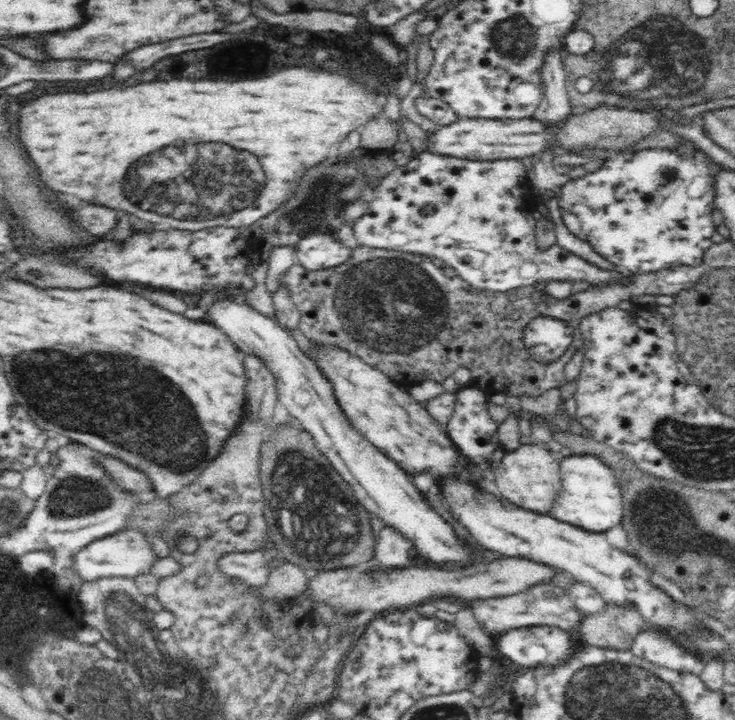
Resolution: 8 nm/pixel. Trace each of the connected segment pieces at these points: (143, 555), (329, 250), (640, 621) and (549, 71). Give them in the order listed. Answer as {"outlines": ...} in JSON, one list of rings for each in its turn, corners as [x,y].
{"outlines":[[[[125,529],[104,538],[98,538],[78,550],[71,569],[77,572],[84,581],[96,581],[99,578],[131,578],[150,573],[150,567],[156,562],[157,555],[152,551],[150,542],[140,531]]],[[[325,234],[306,235],[293,248],[298,264],[310,271],[340,266],[353,254],[353,250],[343,246],[335,236]]],[[[606,602],[602,612],[584,615],[579,624],[580,636],[586,644],[600,648],[630,651],[636,634],[648,628],[644,617],[633,606]]],[[[563,49],[550,50],[545,55],[545,61],[539,72],[544,96],[532,118],[550,127],[562,124],[564,120],[572,116],[566,86],[567,80],[562,64],[563,54]]]]}

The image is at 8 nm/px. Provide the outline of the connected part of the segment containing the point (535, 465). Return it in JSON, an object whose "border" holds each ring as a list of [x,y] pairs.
{"border":[[[525,440],[520,448],[502,458],[496,470],[496,482],[498,482],[500,494],[506,494],[508,500],[512,500],[516,506],[544,514],[552,508],[554,492],[560,490],[558,462],[548,450],[544,450],[543,446],[540,448],[540,445]]]}

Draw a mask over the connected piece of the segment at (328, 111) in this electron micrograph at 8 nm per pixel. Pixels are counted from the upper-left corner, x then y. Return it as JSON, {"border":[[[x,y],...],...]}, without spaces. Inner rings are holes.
{"border":[[[286,68],[282,72],[258,80],[146,82],[138,86],[112,88],[92,94],[44,94],[20,110],[18,138],[26,146],[32,162],[38,166],[40,178],[52,190],[72,194],[80,200],[98,206],[108,206],[126,214],[134,214],[152,224],[164,224],[178,230],[202,230],[216,226],[241,228],[258,223],[266,214],[270,214],[270,206],[262,202],[282,200],[282,203],[285,203],[295,192],[296,182],[302,174],[308,168],[326,160],[330,156],[330,148],[338,144],[342,136],[354,132],[370,118],[380,116],[382,106],[376,102],[376,98],[378,92],[374,88],[370,90],[364,84],[352,80],[350,76],[338,76],[336,72],[306,68]],[[254,154],[258,156],[266,172],[266,186],[262,186],[264,172],[256,162]],[[196,174],[206,176],[196,182]],[[204,200],[214,200],[210,205],[211,209],[205,208],[210,212],[203,210],[198,214],[198,206],[204,208],[210,204]]]}

